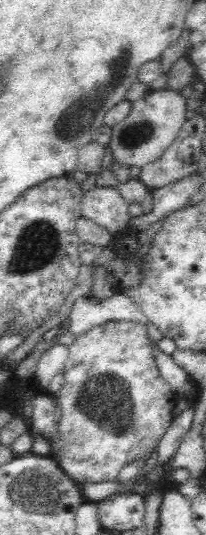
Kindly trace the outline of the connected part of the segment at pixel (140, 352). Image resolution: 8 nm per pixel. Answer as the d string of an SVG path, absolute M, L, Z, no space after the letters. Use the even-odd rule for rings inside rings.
M108 321L103 325L98 325L89 329L88 332L82 333L76 337L76 340L68 347L69 354L61 373L63 374L63 387L57 393L53 394L55 401L57 402L57 409L61 412L61 420L58 424L59 437L57 441L53 443L51 448L47 448L46 451L49 454L54 455L57 463L63 468L63 471L75 481L87 480L90 482L101 482L101 481L115 481L117 480L120 469L130 461L143 458L147 459L151 451L157 447L160 439L164 436L167 427L170 427L173 421L171 411L178 402L178 395L176 391L171 388L168 383L159 375L159 370L154 360L154 343L150 338L146 325L141 323L135 323L134 321Z

